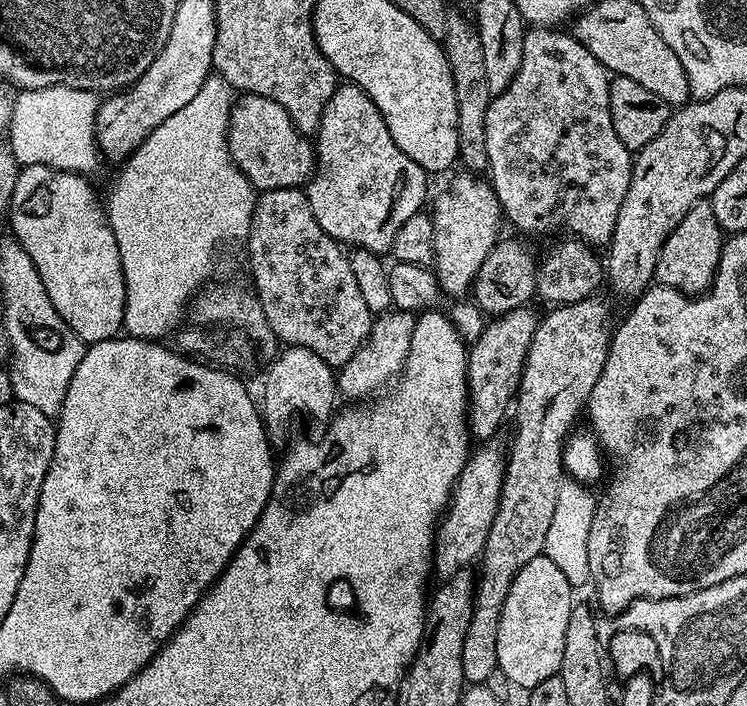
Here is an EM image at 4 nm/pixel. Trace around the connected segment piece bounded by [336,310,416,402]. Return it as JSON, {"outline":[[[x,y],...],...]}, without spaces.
{"outline":[[[389,310],[379,313],[372,321],[372,329],[366,343],[356,351],[354,358],[350,358],[350,362],[346,362],[344,367],[339,369],[336,377],[336,387],[339,395],[343,399],[344,396],[348,399],[345,401],[360,402],[373,394],[379,393],[381,391],[379,388],[391,376],[392,379],[399,377],[404,367],[404,359],[408,357],[410,338],[414,334],[415,325],[416,316],[411,312]]]}

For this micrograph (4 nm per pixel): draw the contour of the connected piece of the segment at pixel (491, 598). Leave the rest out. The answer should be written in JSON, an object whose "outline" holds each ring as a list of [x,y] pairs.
{"outline":[[[595,294],[573,304],[562,304],[553,307],[549,316],[541,315],[528,347],[524,373],[520,376],[520,390],[514,400],[516,433],[506,452],[498,512],[478,560],[480,572],[476,581],[476,602],[472,607],[470,630],[466,630],[466,642],[462,642],[462,674],[469,685],[487,684],[490,674],[498,671],[498,622],[502,618],[502,606],[506,606],[506,594],[510,594],[510,586],[514,578],[518,578],[518,570],[544,551],[546,533],[550,531],[550,521],[554,519],[554,505],[558,503],[558,486],[565,475],[564,445],[573,431],[572,423],[585,411],[594,382],[598,382],[608,357],[614,320],[612,324],[608,304],[600,296]]]}

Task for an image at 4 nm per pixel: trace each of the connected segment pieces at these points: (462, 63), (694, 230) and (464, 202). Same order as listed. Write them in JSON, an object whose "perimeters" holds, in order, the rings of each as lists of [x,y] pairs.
{"perimeters":[[[[456,14],[449,15],[442,47],[454,78],[454,98],[458,102],[458,160],[472,174],[488,172],[486,154],[486,110],[492,101],[490,86],[486,82],[486,62],[482,58],[482,42],[476,33],[475,23],[463,20]]],[[[699,200],[667,236],[655,264],[653,279],[661,287],[678,289],[684,295],[703,295],[711,289],[716,277],[723,241],[724,233],[717,226],[711,201]]],[[[472,174],[463,175],[454,177],[452,185],[437,198],[436,205],[430,208],[432,225],[434,226],[434,254],[432,258],[436,281],[440,284],[441,293],[448,295],[449,292],[450,295],[456,296],[452,298],[464,298],[469,295],[482,262],[486,262],[490,250],[496,248],[502,236],[502,233],[500,233],[502,209],[491,183],[487,179],[477,178]]]]}

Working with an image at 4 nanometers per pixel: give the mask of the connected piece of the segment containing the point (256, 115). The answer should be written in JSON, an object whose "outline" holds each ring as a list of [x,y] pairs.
{"outline":[[[249,92],[232,105],[228,119],[228,153],[232,161],[246,174],[253,188],[269,192],[279,188],[299,188],[307,185],[314,171],[314,144],[302,135],[278,102]]]}

